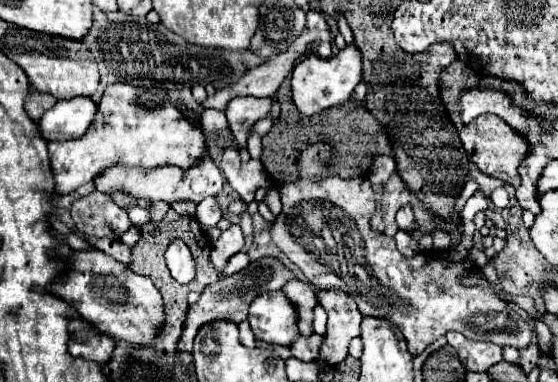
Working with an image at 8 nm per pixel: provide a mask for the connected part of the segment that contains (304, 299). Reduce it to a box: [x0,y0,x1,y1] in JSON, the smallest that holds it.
[281,281,315,335]

